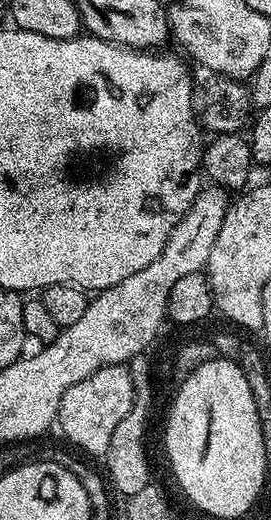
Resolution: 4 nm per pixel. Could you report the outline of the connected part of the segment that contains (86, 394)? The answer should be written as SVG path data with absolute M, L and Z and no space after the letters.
M123 365L102 367L97 369L97 373L85 377L85 381L77 381L77 385L73 385L65 397L61 397L57 427L63 430L64 437L72 443L70 446L80 447L84 456L106 456L109 441L117 425L121 425L125 413L129 413L134 400L135 390L130 370Z

